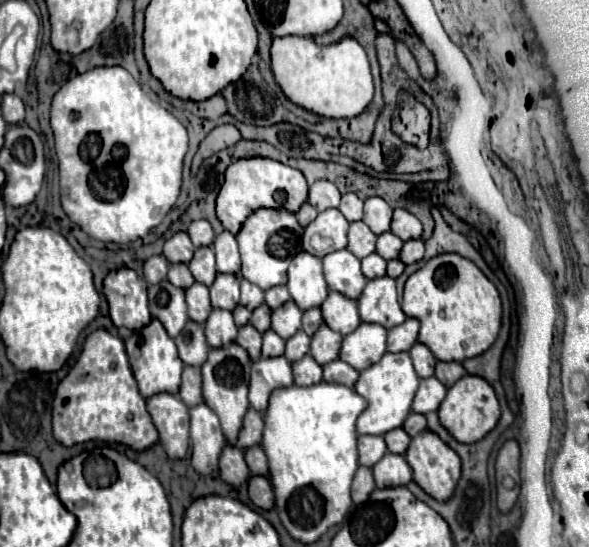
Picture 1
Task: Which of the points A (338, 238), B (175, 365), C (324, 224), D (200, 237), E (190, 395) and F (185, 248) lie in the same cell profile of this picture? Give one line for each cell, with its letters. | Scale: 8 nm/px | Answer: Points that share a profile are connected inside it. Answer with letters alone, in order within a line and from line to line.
A C
B
D
E
F

